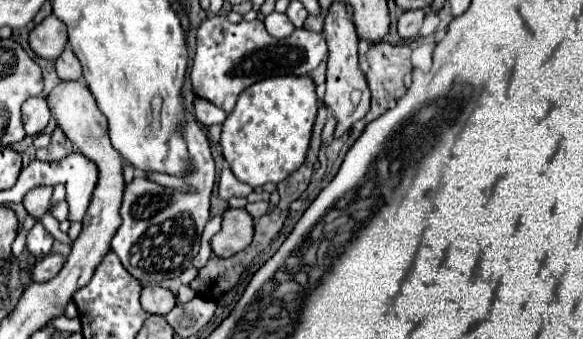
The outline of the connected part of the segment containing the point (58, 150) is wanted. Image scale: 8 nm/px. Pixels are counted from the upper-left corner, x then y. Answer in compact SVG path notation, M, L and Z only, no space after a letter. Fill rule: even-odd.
M54 129L52 141L44 149L36 149L36 159L40 161L60 161L66 155L68 139L64 139L64 133L60 129Z

